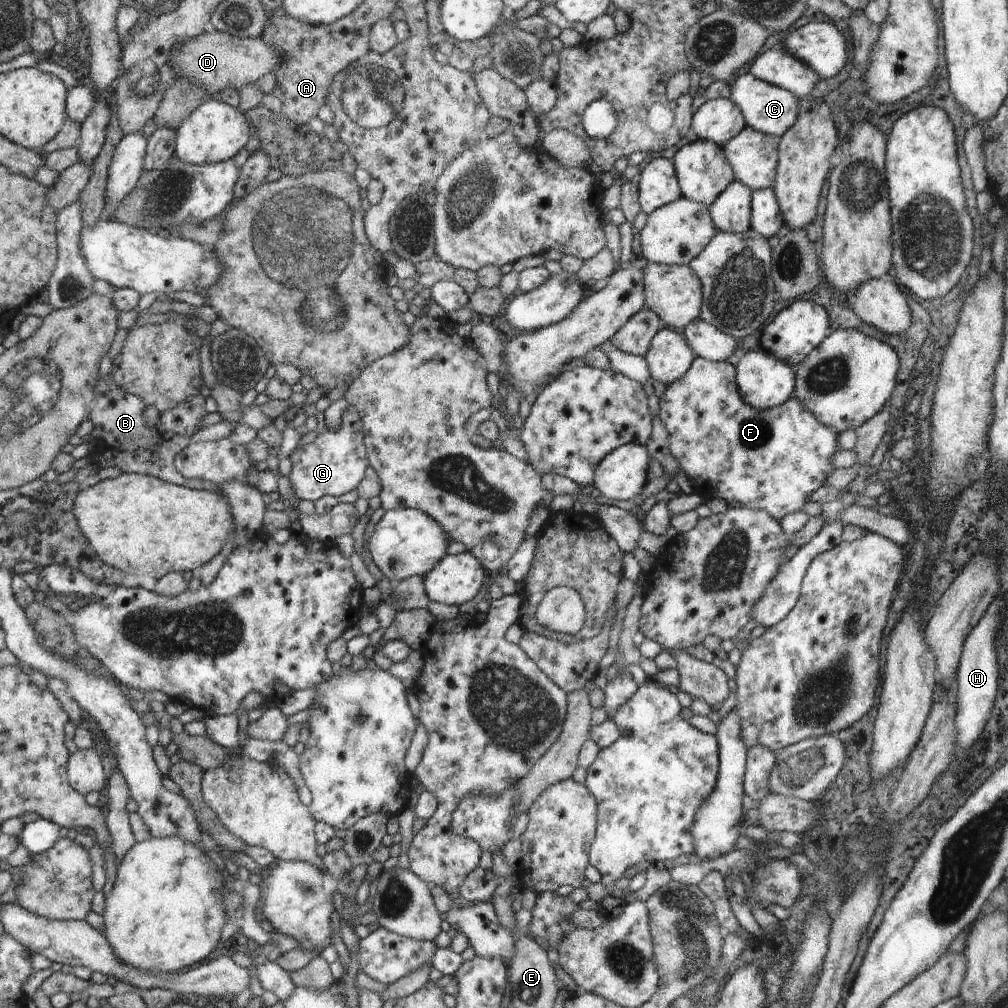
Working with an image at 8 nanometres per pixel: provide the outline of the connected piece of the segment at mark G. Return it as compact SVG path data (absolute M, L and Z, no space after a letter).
M346 407L339 429L320 434L309 445L289 456L292 461L289 480L295 497L299 501L314 502L324 495L338 497L356 490L369 467L364 437L359 412L356 407Z

